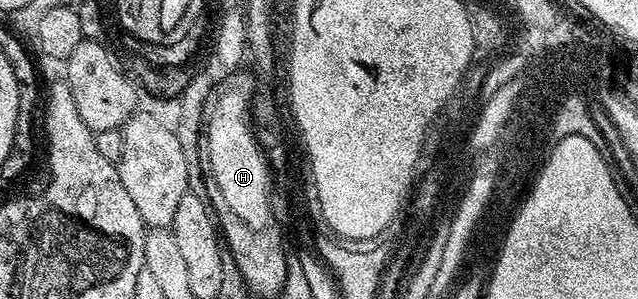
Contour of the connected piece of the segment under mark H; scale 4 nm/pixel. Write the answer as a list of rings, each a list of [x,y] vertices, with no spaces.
[[[240,70],[240,80],[236,80],[236,84],[228,88],[228,96],[216,104],[216,116],[212,116],[212,148],[206,152],[206,164],[216,164],[216,176],[220,176],[220,188],[224,188],[228,204],[232,204],[240,217],[248,220],[248,224],[261,225],[274,208],[270,203],[270,194],[268,198],[270,164],[258,143],[253,117],[250,115],[253,89],[249,73]]]

